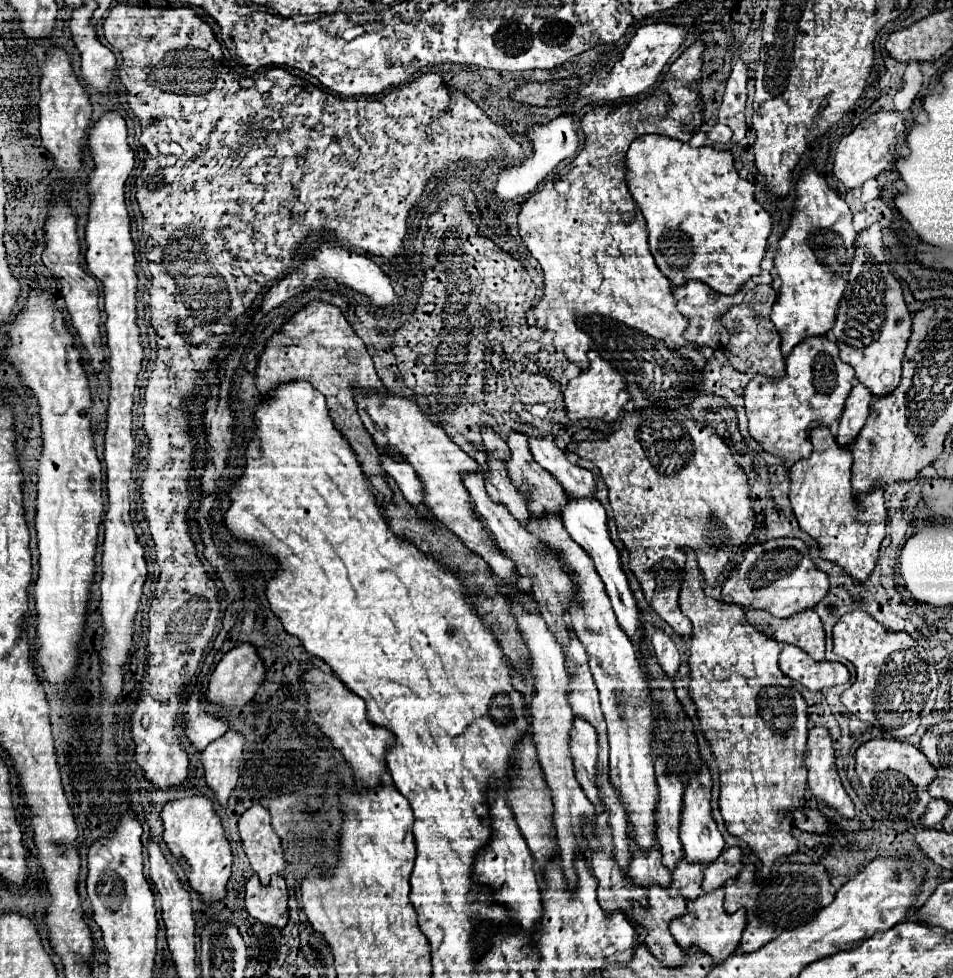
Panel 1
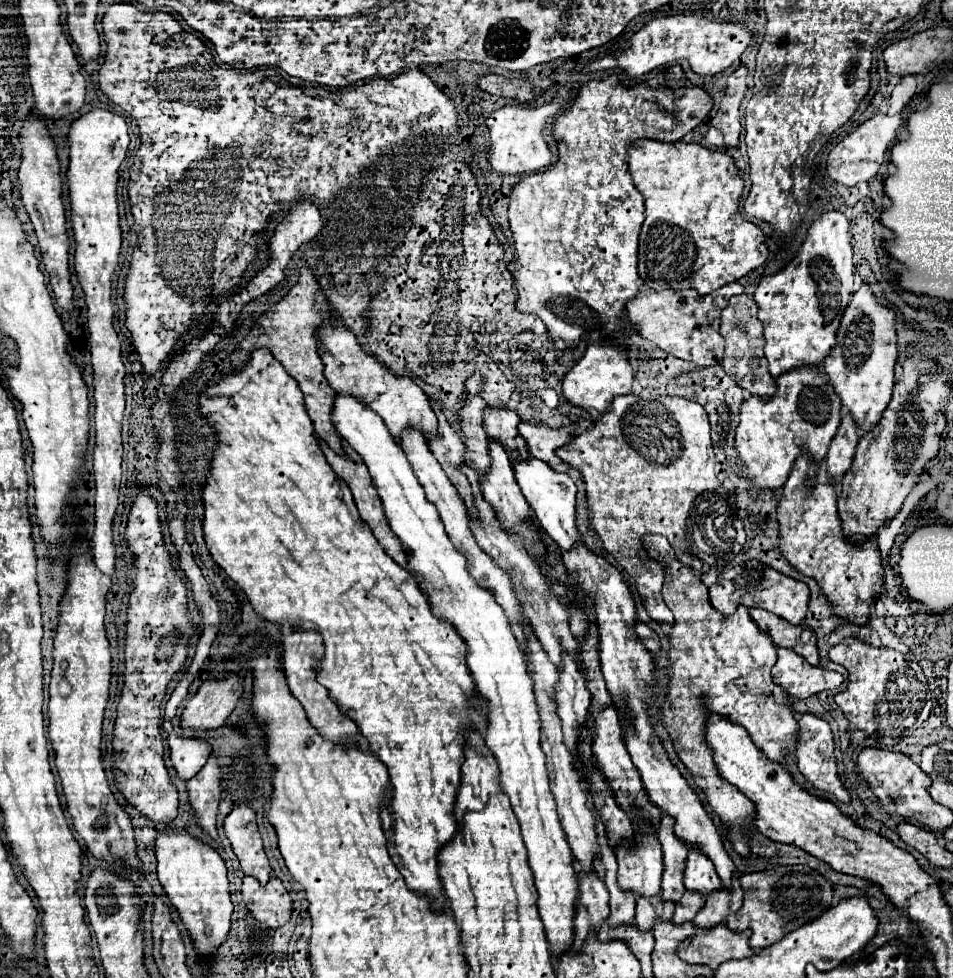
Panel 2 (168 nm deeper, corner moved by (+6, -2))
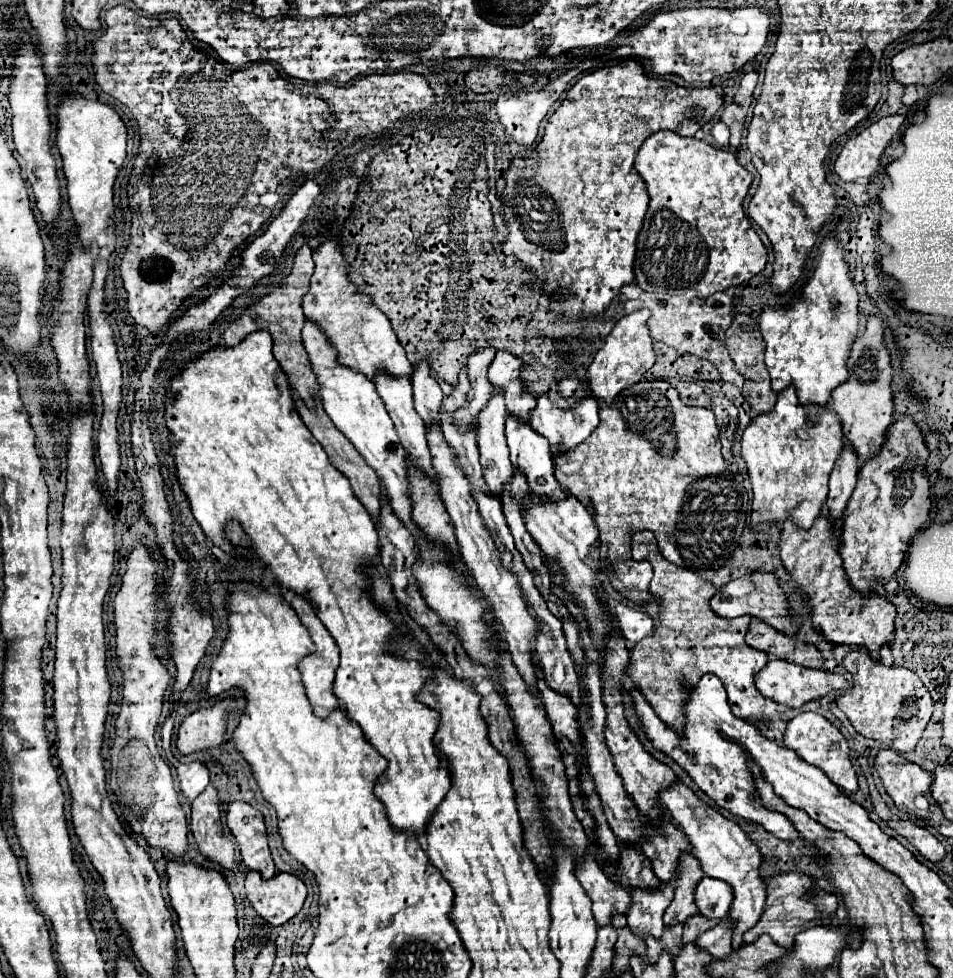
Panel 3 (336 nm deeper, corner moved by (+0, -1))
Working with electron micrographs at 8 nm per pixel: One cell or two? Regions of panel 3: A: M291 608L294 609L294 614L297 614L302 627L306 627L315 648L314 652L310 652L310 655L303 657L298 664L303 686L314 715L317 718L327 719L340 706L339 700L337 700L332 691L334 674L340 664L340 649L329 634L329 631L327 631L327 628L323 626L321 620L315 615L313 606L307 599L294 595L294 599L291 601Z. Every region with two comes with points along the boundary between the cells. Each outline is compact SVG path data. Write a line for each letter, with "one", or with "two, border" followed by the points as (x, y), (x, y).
A: one

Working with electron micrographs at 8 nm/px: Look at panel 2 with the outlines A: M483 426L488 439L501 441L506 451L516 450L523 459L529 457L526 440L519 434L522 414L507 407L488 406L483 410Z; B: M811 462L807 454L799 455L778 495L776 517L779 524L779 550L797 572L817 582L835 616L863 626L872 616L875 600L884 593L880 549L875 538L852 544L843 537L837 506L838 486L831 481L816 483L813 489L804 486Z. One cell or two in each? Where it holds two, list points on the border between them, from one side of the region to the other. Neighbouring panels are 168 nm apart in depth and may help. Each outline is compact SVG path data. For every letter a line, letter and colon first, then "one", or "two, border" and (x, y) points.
A: one
B: one

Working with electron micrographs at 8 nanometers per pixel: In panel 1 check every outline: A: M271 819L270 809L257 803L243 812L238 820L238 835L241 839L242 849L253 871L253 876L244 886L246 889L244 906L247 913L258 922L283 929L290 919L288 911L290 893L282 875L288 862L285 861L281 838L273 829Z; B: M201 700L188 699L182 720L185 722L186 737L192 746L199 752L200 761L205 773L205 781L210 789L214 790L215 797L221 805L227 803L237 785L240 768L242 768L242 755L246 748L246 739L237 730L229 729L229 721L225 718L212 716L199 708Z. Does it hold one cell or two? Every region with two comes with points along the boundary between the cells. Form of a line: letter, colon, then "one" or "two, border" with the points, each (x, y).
A: two, border (253, 873), (264, 884), (267, 884), (275, 874), (281, 875)
B: two, border (229, 729), (214, 739), (199, 752)

